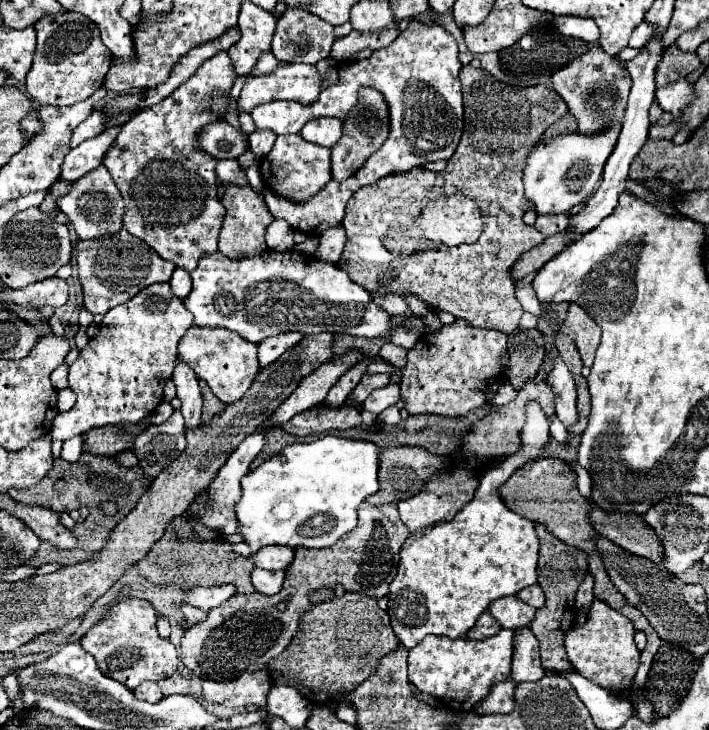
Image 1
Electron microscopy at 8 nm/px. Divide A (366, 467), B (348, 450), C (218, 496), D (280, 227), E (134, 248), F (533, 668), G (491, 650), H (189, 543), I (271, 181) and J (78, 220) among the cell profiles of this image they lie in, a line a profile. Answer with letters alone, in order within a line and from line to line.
A B
C
D
E
F
G
H
I
J

